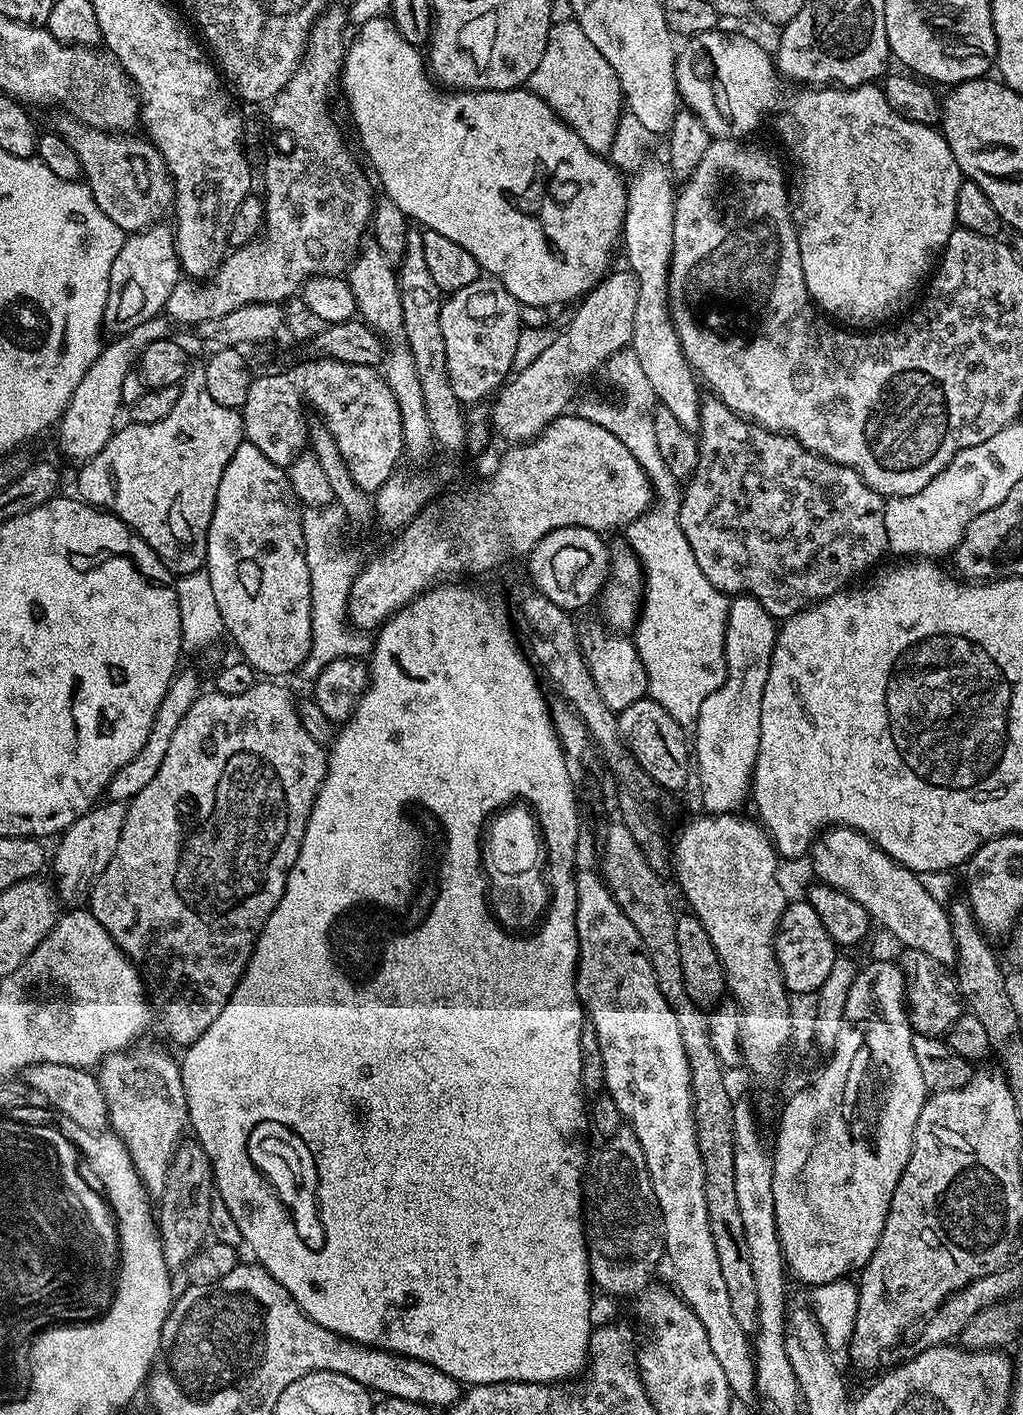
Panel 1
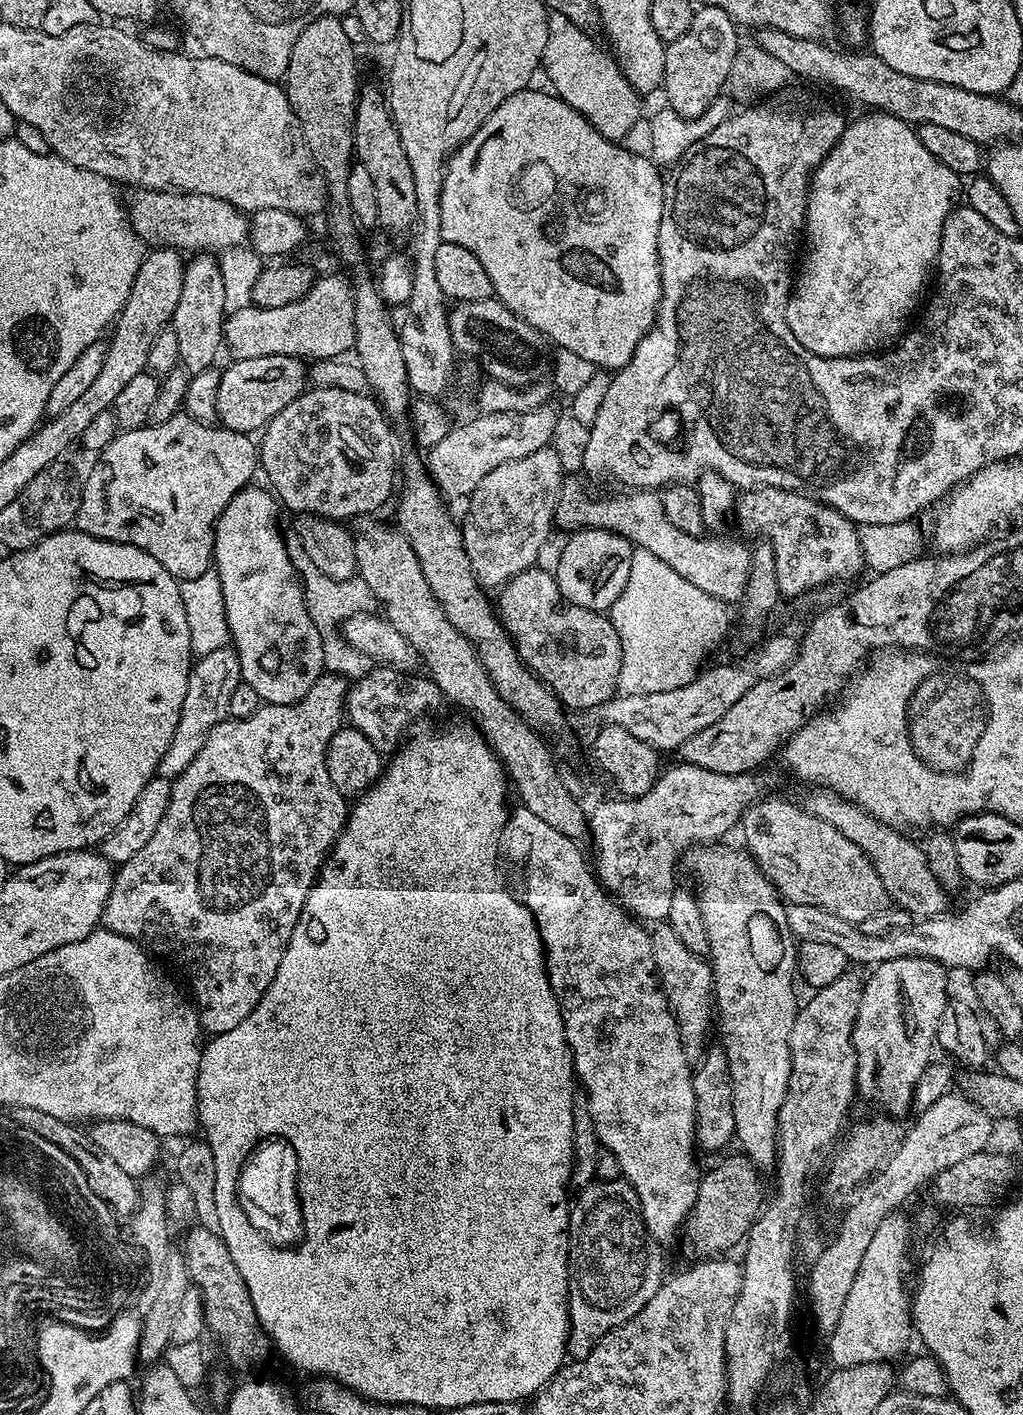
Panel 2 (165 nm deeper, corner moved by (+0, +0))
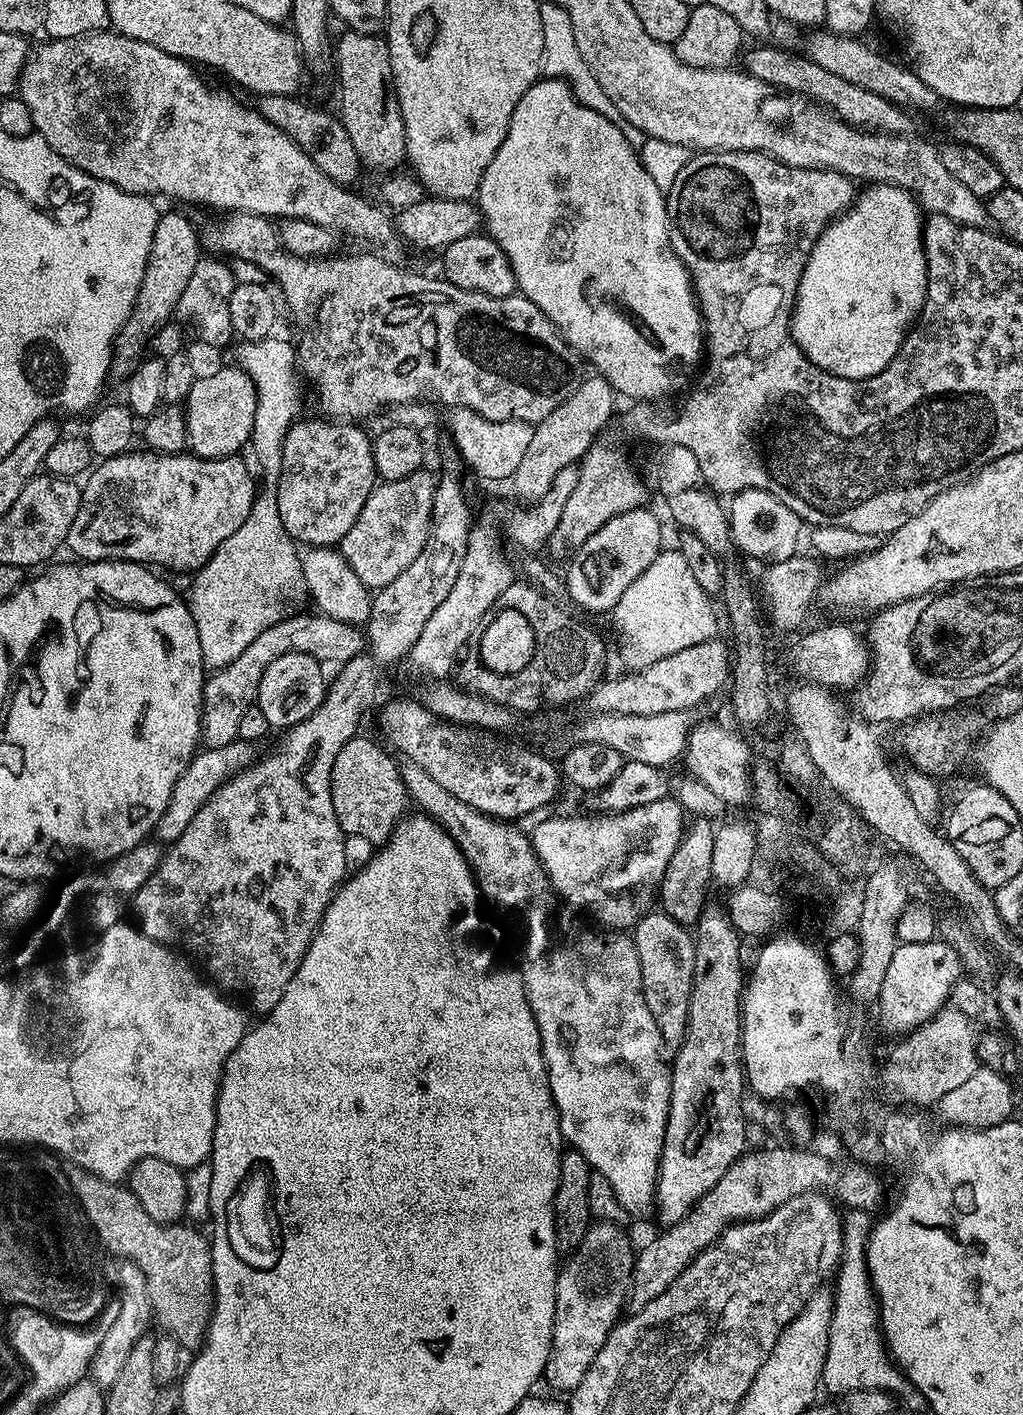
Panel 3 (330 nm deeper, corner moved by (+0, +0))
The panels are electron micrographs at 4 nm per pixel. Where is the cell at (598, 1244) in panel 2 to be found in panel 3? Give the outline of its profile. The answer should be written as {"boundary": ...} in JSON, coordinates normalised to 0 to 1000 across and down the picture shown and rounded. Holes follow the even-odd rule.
{"boundary":[[[583,864],[558,886],[555,894],[543,900],[543,922],[540,938],[540,953],[531,975],[547,985],[558,984],[573,974],[577,963],[588,954],[592,946],[611,927],[618,906],[620,881],[602,864]]]}

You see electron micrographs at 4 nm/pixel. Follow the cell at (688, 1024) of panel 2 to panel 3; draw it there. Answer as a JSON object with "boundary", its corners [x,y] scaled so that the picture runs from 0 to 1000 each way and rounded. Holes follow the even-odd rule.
{"boundary":[[[648,643],[632,645],[620,654],[620,664],[624,671],[624,680],[628,683],[628,700],[631,705],[631,711],[635,711],[635,717],[639,717],[639,722],[649,734],[649,741],[660,745],[671,731],[673,714],[674,714],[674,700],[678,691],[678,661],[670,654],[655,649]]]}

